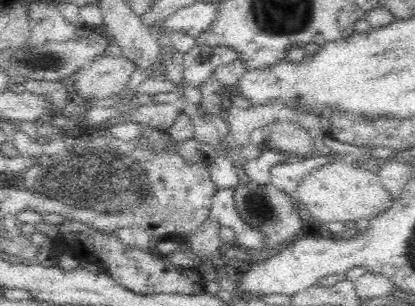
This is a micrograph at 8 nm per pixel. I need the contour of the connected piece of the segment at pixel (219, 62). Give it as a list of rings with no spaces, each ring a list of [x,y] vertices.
[[[196,44],[183,54],[184,80],[182,87],[202,87],[216,68],[227,65],[235,59],[238,59],[238,54],[232,48]]]

